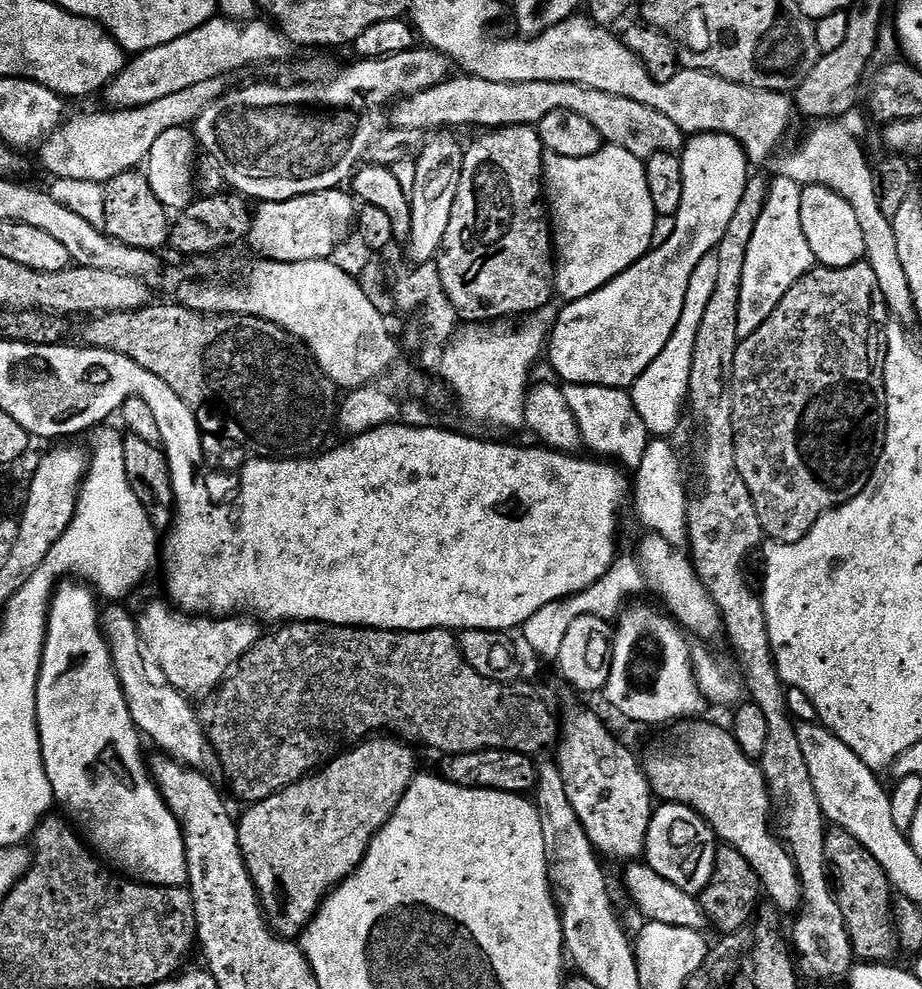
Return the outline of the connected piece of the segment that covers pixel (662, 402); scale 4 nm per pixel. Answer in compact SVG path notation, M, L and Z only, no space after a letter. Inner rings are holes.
M690 284L686 306L682 310L682 318L678 318L678 326L674 334L670 334L670 342L666 342L666 350L642 370L642 374L632 384L630 395L638 414L642 414L642 422L646 422L646 430L653 437L668 438L680 424L680 415L685 415L688 400L688 379L694 354L694 342L698 330L696 320L700 317L700 308L696 308L696 284Z

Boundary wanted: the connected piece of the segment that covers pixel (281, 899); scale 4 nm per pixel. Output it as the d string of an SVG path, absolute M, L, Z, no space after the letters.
M377 734L355 745L351 750L345 751L343 754L337 755L335 758L327 761L315 774L309 774L297 782L297 784L286 786L278 794L274 794L262 802L243 809L245 811L244 817L241 815L238 820L240 848L244 852L244 861L248 867L250 878L259 891L260 905L263 906L268 923L272 925L272 931L277 936L283 936L285 938L299 937L304 929L308 927L309 922L316 916L316 913L320 911L320 905L328 899L329 892L338 887L348 876L352 875L352 871L364 861L368 847L374 842L374 838L380 833L382 826L386 826L386 822L394 814L398 802L402 802L406 790L418 775L415 750L417 751L411 743L405 742L403 739L393 738L388 734Z

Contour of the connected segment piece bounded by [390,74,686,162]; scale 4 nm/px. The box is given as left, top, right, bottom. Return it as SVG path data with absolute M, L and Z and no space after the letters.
M460 74L460 77L449 78L444 83L434 86L425 92L414 94L411 98L404 98L391 109L390 120L397 128L413 128L427 133L432 130L456 130L473 124L476 130L491 130L493 128L507 128L509 124L527 124L539 126L546 114L554 110L574 110L574 114L586 118L594 130L604 139L605 144L622 146L622 150L630 150L639 160L647 161L654 154L663 152L679 153L686 143L686 134L666 114L658 114L658 110L650 110L650 106L642 106L642 102L630 102L630 98L618 98L614 94L606 94L602 90L590 90L574 82L518 82L517 84L503 84L502 82L486 82L477 76Z

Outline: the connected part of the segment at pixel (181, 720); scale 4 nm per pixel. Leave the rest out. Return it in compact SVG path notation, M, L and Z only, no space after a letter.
M108 606L100 613L100 627L108 639L108 649L112 651L112 665L124 691L126 706L130 706L130 718L134 718L136 729L147 739L149 736L161 753L171 756L188 768L215 769L218 764L216 751L200 724L193 701L176 689L156 663L150 662L146 655L144 639L140 637L137 617L131 616L124 606Z

